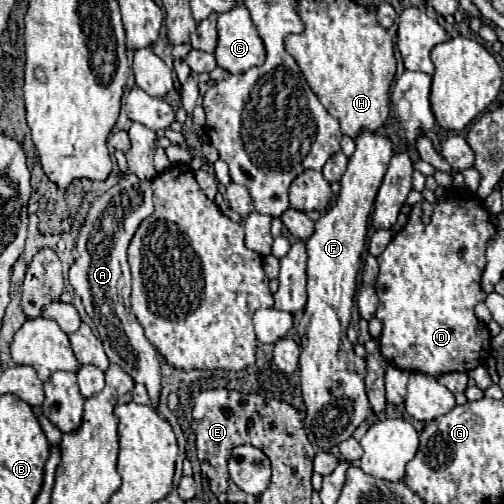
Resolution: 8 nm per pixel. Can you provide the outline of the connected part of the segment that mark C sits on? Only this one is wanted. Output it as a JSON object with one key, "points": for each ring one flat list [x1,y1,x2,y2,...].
{"points":[[245,5,221,13,217,19,217,31,219,43,215,47,215,59,221,69,235,75,263,65,265,47]]}

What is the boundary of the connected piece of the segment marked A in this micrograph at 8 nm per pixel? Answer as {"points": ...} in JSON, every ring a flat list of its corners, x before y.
{"points":[[129,175,91,203,77,233,75,263,69,269,69,283,81,297,87,315,93,319,109,361,123,367,135,383,145,385,149,399,157,409,161,393,161,363,155,347,147,341,143,327,131,313,131,273,127,265,129,241,139,223,153,213,151,197,151,183,141,181,137,175]]}

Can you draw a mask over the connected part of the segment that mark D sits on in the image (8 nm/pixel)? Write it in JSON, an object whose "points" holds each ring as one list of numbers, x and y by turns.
{"points":[[461,191,461,197,451,193,445,199,435,201,433,219,423,223,421,205,413,205,409,211,407,225,393,237,387,249,377,257,379,261,379,277,375,281,379,307,377,319,383,323,383,333,379,337,383,357,407,371,421,371,433,377,441,377,451,371,471,371,477,365,483,365,491,353,491,335,485,323,481,323,473,307,487,297,483,293,479,281,485,269,485,249,487,241,495,235,495,227,491,223,491,213,487,207,469,191]]}

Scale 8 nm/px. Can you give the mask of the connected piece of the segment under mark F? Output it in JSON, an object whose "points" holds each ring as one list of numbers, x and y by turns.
{"points":[[361,129,355,145,357,149,349,157,347,171,341,177,337,203,315,223,315,233,305,241,309,301,299,323,299,371,303,401,307,405,307,437,311,445,321,451,329,451,331,447,349,439,371,413,371,405,365,393,365,361,355,355,353,345,347,339,347,327,351,323,361,253,365,249,367,217,373,209,377,189,383,181,391,157,395,155,395,149,391,139,369,129]]}

